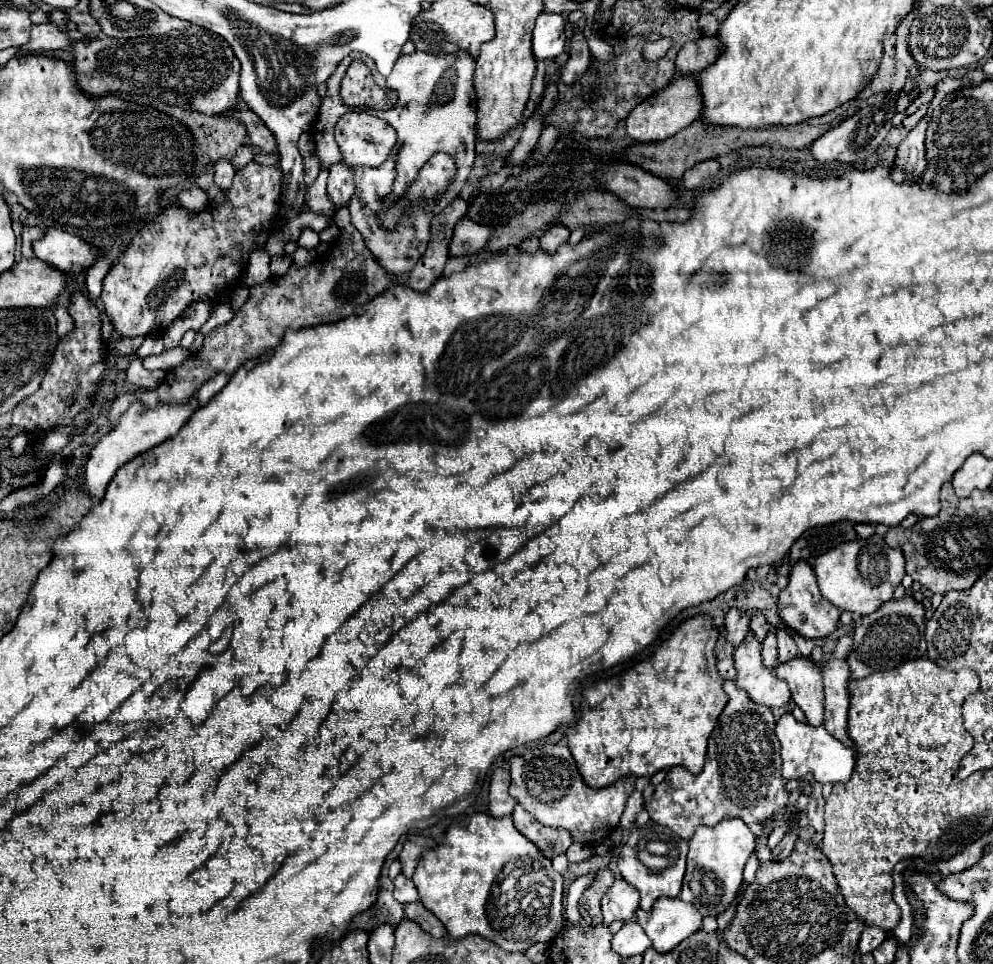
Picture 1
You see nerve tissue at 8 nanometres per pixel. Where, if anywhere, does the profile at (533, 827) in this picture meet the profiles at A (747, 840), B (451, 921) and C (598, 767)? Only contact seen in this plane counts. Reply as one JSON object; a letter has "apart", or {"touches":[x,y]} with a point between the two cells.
{"A":"apart","B":{"touches":[528,839]},"C":"apart"}

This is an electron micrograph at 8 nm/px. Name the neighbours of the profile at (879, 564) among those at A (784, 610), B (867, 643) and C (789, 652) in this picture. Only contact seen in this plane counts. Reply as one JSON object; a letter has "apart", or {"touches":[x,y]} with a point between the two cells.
{"A":{"touches":[821,592]},"B":{"touches":[875,610]},"C":"apart"}

